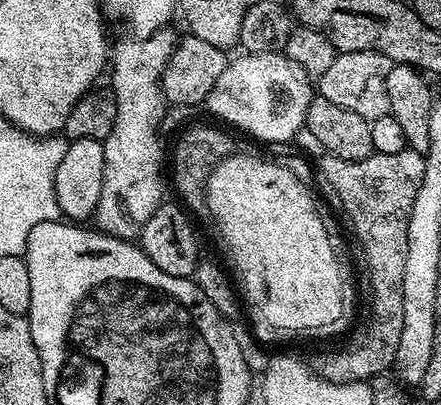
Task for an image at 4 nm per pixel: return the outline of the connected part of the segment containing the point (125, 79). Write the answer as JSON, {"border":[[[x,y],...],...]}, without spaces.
{"border":[[[163,28],[156,31],[154,34],[150,34],[145,39],[131,38],[132,40],[126,40],[119,44],[118,47],[113,47],[112,50],[112,70],[114,66],[114,83],[112,83],[112,89],[114,91],[114,99],[118,107],[116,108],[116,124],[112,124],[112,132],[108,132],[108,136],[102,142],[104,148],[104,184],[100,188],[100,200],[98,201],[98,209],[94,211],[92,218],[95,222],[97,229],[101,230],[103,234],[111,234],[117,238],[125,238],[127,240],[134,240],[139,237],[144,228],[144,224],[148,224],[150,217],[156,212],[156,208],[161,206],[164,199],[167,197],[166,186],[168,190],[168,150],[162,147],[162,138],[158,135],[158,129],[162,126],[162,117],[165,116],[166,110],[168,111],[168,103],[166,97],[162,95],[162,73],[172,52],[176,45],[176,34],[173,34],[173,29]]]}

